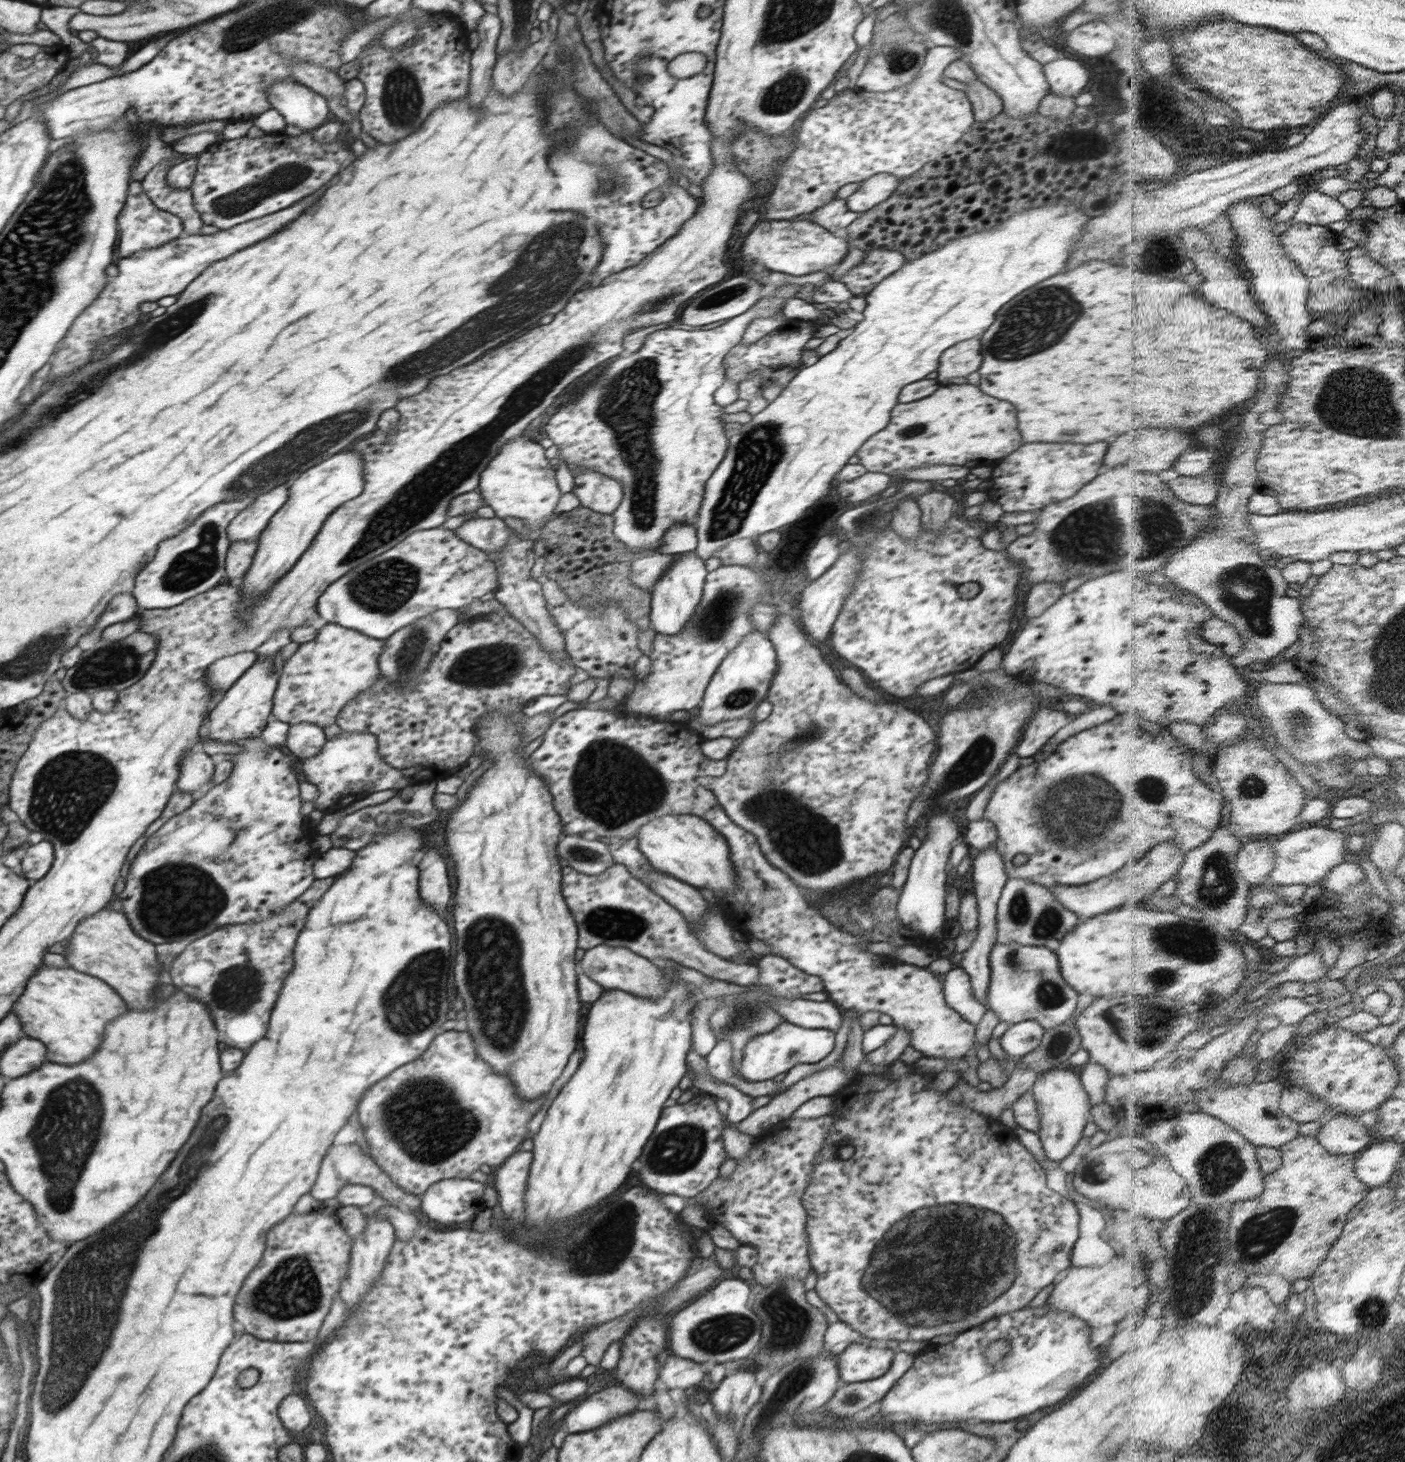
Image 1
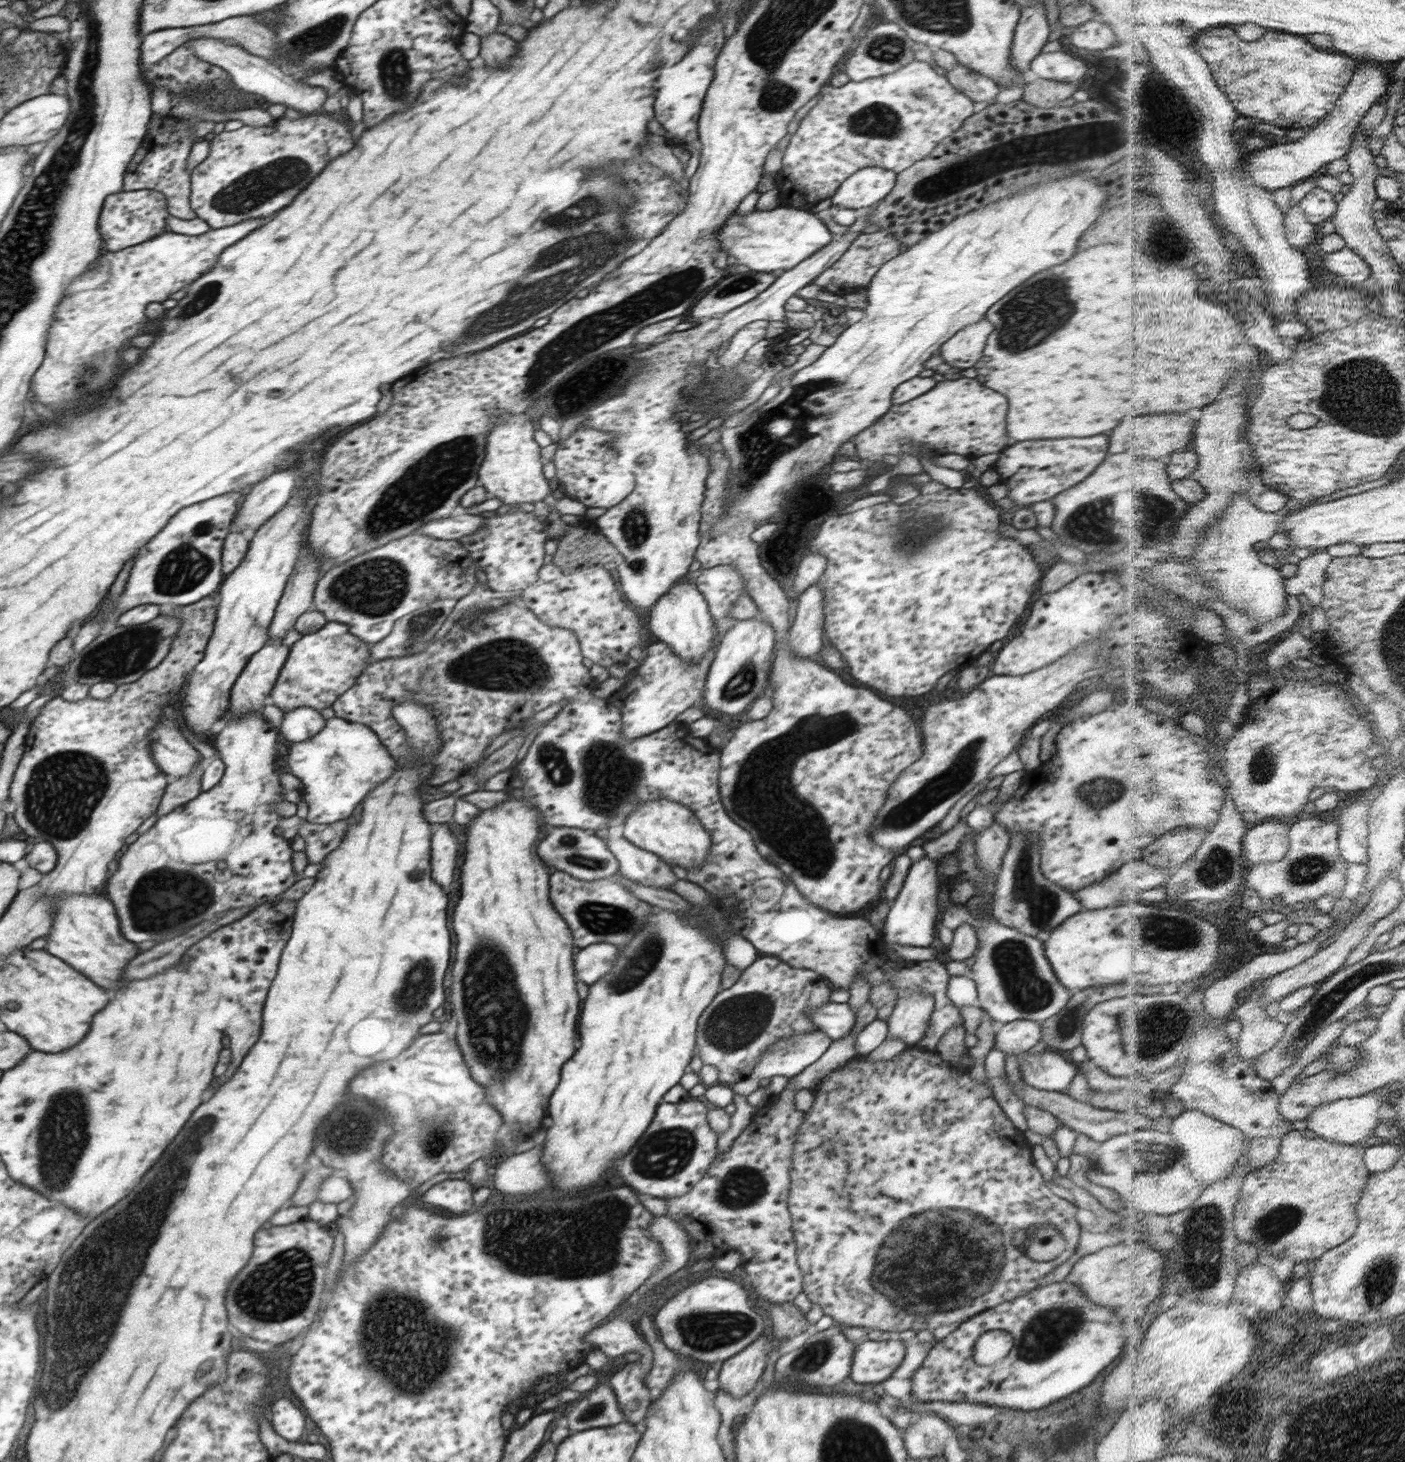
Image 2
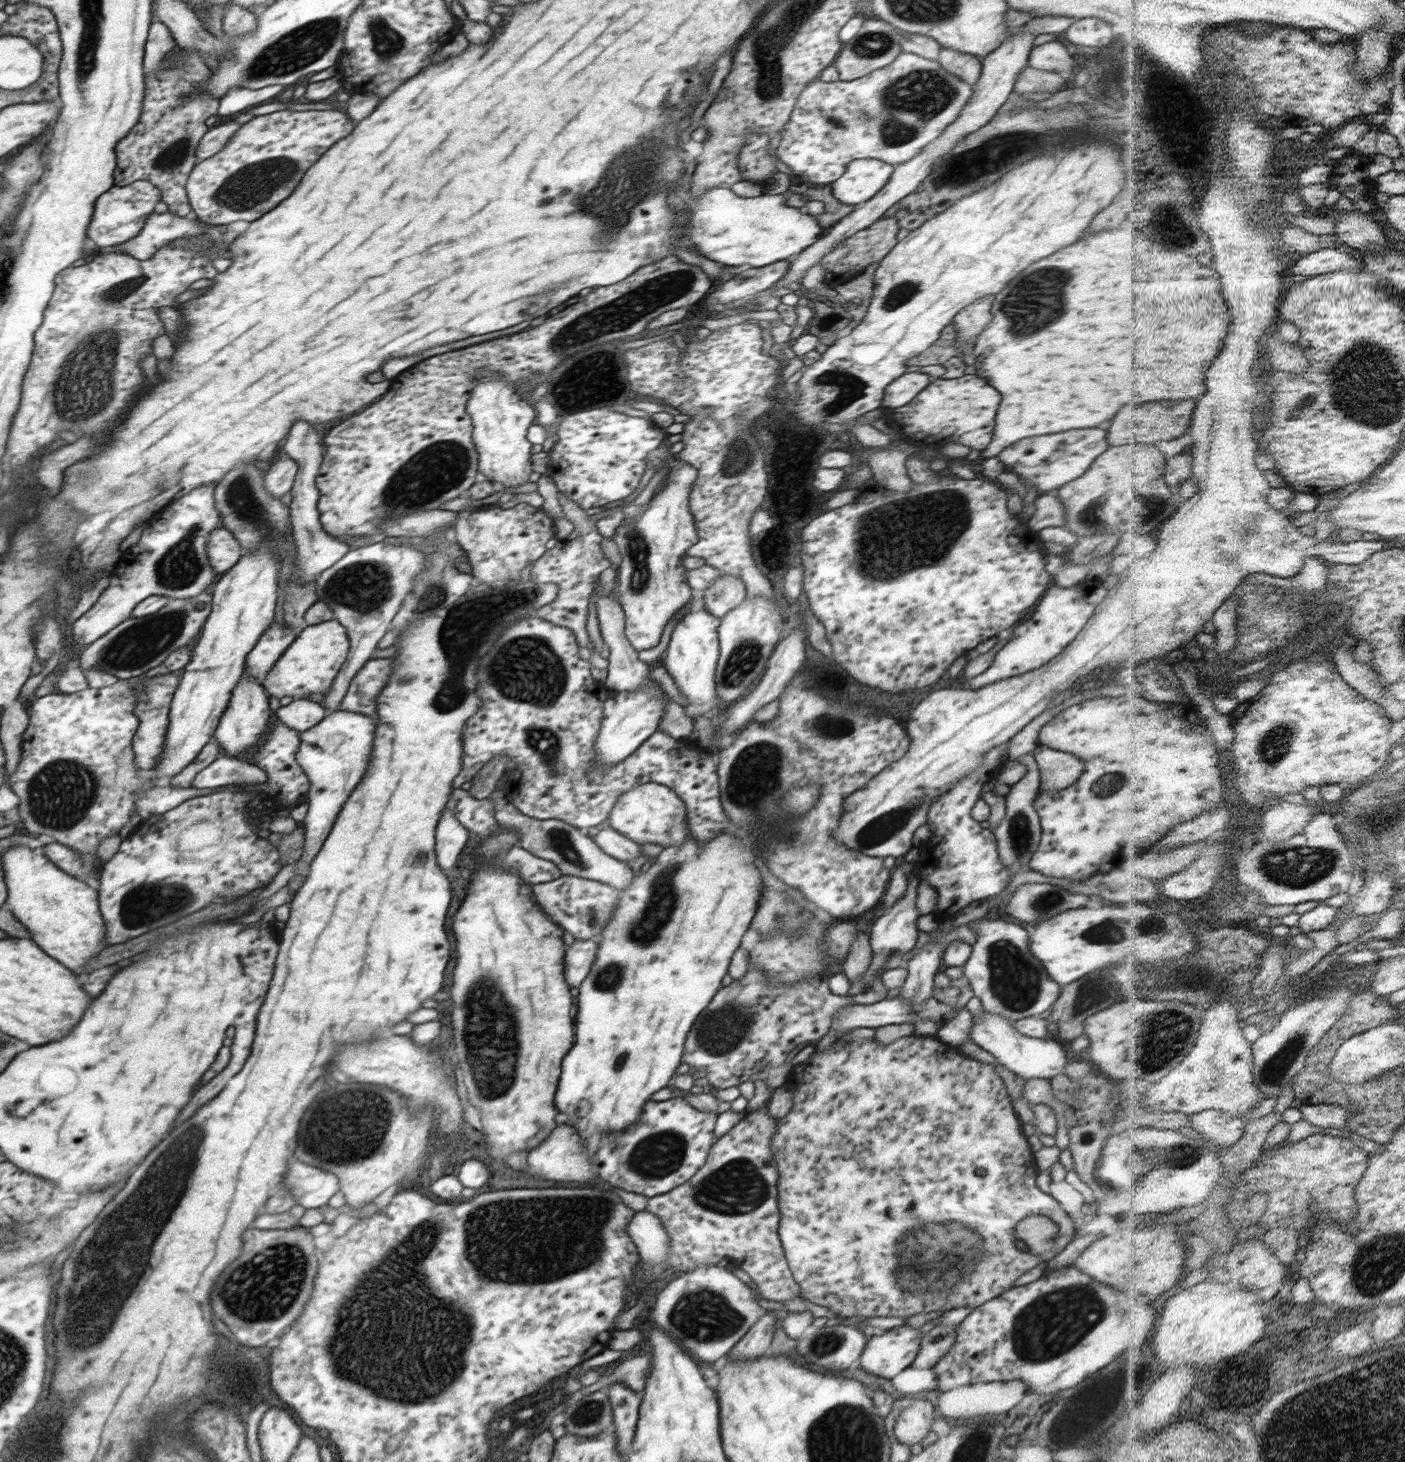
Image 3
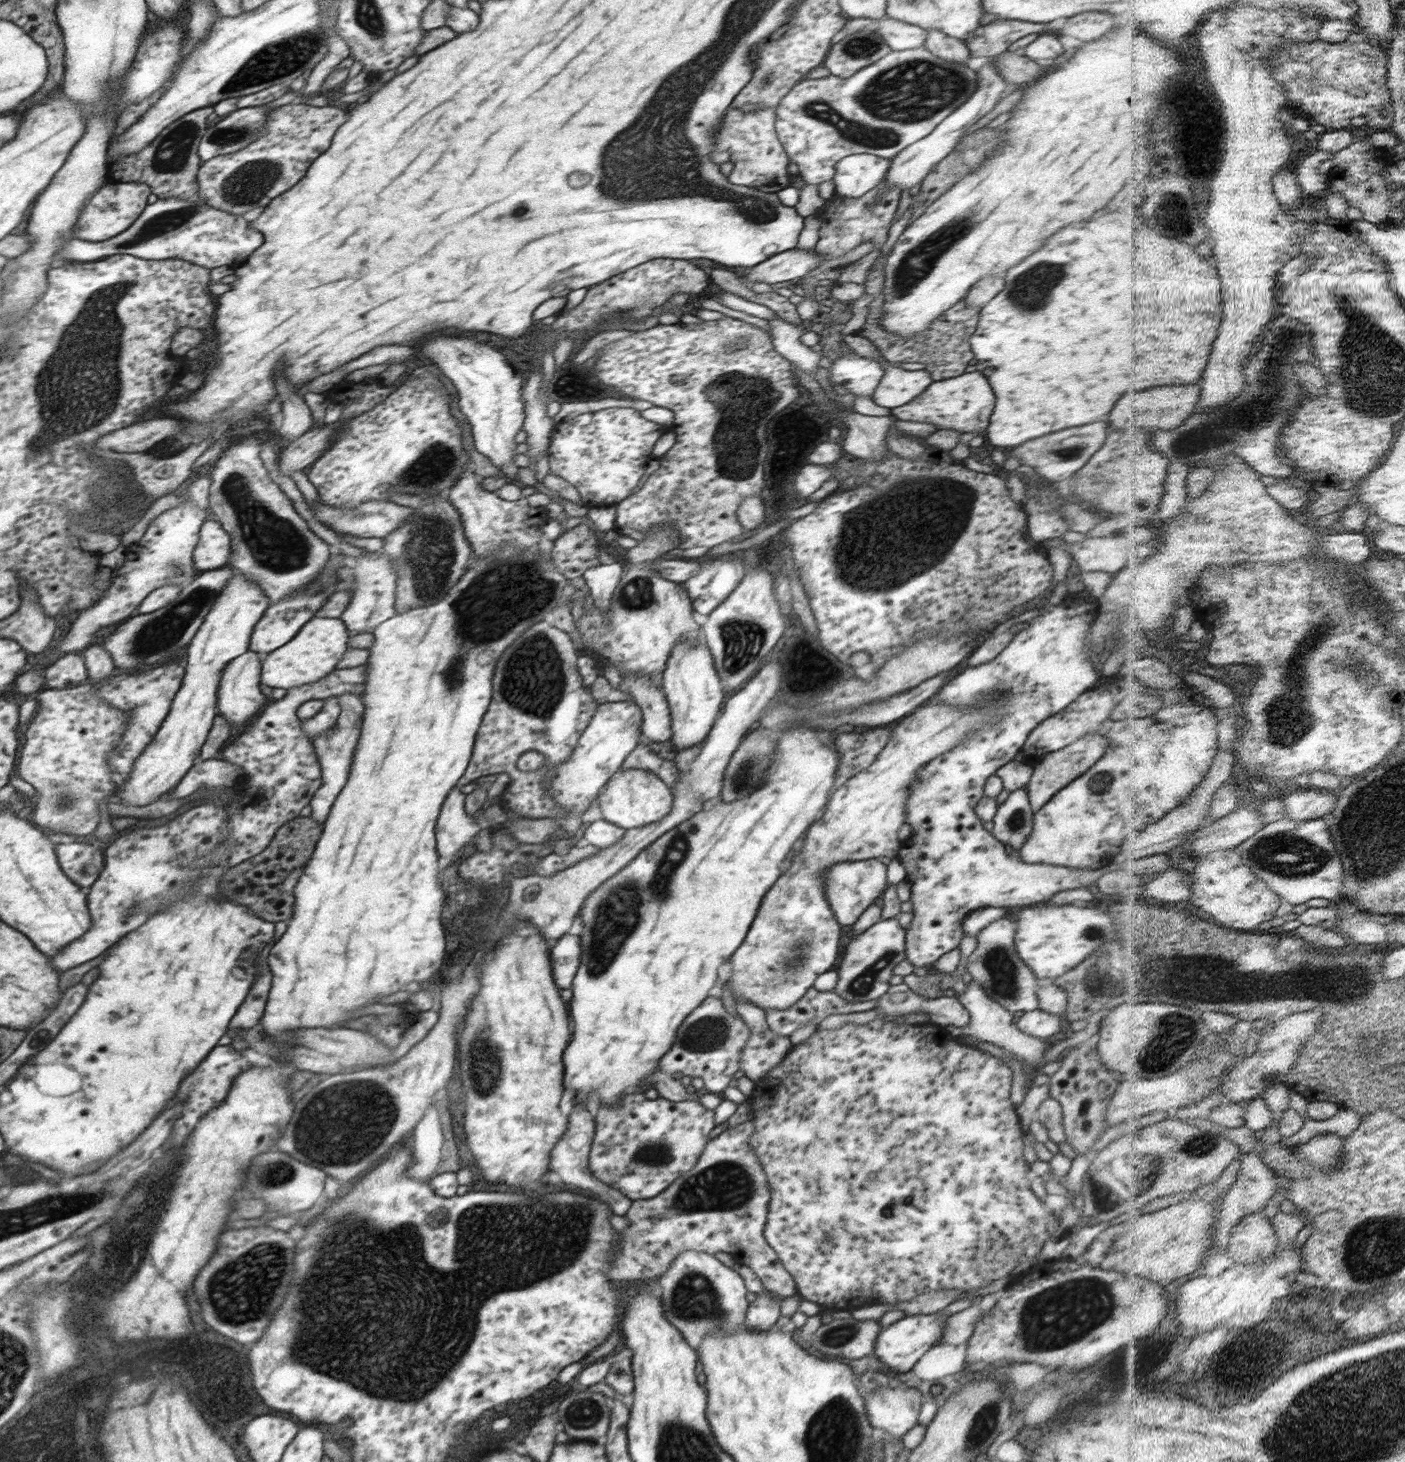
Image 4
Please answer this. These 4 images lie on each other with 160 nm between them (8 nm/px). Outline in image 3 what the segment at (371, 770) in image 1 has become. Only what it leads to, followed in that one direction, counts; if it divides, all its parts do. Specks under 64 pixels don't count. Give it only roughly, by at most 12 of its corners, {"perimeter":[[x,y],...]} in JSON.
{"perimeter":[[336,710],[299,734],[305,846],[320,852],[371,759],[376,722]]}

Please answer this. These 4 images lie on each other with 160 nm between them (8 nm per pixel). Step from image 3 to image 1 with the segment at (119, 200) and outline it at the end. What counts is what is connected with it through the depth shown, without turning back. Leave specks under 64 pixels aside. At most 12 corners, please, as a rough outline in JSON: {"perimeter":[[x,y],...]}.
{"perimeter":[[141,181],[118,215],[118,254],[132,256],[184,235]]}

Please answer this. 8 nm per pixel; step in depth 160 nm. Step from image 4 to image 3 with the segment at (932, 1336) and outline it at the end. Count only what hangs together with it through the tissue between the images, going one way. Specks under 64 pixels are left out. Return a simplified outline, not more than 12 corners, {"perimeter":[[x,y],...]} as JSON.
{"perimeter":[[906,1325],[866,1341],[858,1368],[894,1378],[911,1366],[922,1332]]}

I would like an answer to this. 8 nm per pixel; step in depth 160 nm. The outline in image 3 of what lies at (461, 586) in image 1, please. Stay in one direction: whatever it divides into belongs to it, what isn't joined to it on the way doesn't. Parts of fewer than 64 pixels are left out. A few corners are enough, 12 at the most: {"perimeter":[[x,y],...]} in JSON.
{"perimeter":[[383,541],[321,572],[316,596],[350,650],[325,695],[338,710],[427,568]]}

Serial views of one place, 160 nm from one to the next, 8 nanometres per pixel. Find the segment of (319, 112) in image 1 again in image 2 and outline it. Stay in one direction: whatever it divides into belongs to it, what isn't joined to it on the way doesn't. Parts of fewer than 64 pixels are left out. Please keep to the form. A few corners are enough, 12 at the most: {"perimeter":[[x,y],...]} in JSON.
{"perimeter":[[221,39],[186,44],[244,92],[303,115],[322,111],[322,87]]}

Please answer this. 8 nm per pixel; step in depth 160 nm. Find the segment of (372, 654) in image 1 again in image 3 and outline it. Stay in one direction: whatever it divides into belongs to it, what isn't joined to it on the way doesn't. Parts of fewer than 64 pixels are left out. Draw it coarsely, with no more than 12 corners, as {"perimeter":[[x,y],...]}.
{"perimeter":[[335,618],[304,625],[261,685],[326,695],[350,650]]}

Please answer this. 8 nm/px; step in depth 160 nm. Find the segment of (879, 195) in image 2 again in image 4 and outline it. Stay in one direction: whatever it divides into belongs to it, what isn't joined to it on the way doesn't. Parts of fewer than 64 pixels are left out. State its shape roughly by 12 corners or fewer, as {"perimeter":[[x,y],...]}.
{"perimeter":[[865,152],[835,164],[835,194],[860,198],[891,159]]}

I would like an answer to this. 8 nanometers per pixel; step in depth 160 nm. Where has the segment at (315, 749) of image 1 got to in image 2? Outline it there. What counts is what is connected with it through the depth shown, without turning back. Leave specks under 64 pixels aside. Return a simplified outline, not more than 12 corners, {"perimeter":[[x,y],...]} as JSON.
{"perimeter":[[301,706],[284,713],[279,729],[292,744],[326,726],[317,710]]}

